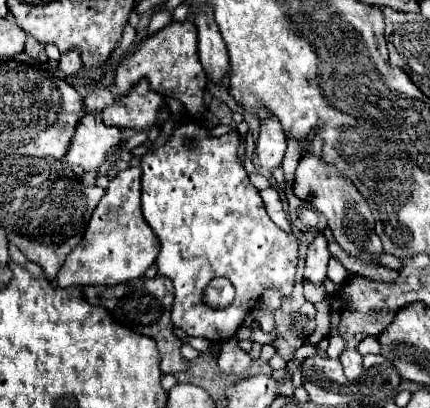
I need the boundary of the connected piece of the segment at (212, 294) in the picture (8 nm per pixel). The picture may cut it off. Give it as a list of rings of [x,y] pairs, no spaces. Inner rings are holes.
[[[214,279],[206,287],[203,300],[214,309],[224,309],[234,301],[234,287],[226,279]]]

